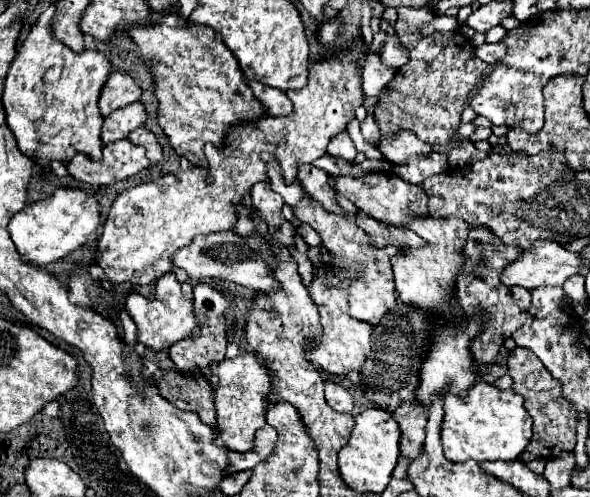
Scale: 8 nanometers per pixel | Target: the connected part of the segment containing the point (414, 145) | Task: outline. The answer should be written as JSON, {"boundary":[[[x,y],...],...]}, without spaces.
{"boundary":[[[408,130],[396,132],[392,136],[380,136],[376,148],[392,164],[400,164],[400,162],[406,162],[408,158],[418,158],[420,154],[430,154],[432,152],[430,144],[418,140],[416,134],[412,134]]]}

